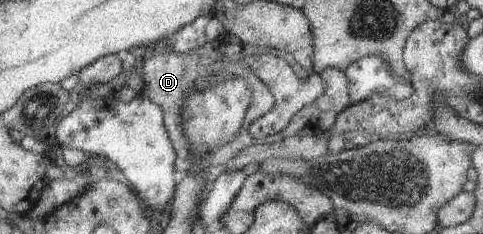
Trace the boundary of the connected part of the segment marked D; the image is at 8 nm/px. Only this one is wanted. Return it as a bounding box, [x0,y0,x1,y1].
[143,40,277,172]

